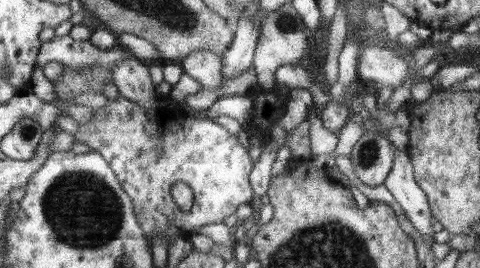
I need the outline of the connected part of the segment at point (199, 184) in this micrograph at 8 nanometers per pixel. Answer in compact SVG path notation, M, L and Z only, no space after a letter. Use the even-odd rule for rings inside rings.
M122 96L116 102L108 100L106 106L94 108L96 114L92 122L80 124L74 140L90 146L90 150L96 150L108 160L122 184L120 188L134 202L144 236L150 236L152 242L152 234L158 232L170 248L176 238L188 240L194 230L206 224L222 224L240 204L250 204L252 190L248 186L248 174L254 162L250 162L244 146L214 124L210 116L194 120L180 114L170 100L156 100L158 104L150 108L142 108ZM176 182L184 182L192 190L194 200L188 214L184 214L170 196L170 188Z

